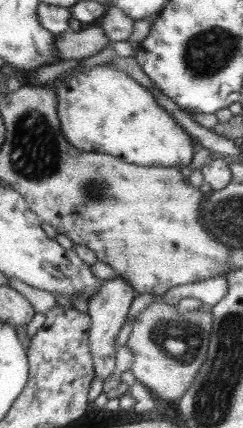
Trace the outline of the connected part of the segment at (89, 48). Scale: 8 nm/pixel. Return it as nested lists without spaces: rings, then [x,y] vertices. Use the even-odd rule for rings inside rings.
[[[90,26],[79,32],[68,29],[54,36],[54,40],[60,60],[83,60],[93,54],[99,54],[110,43],[100,26]]]

